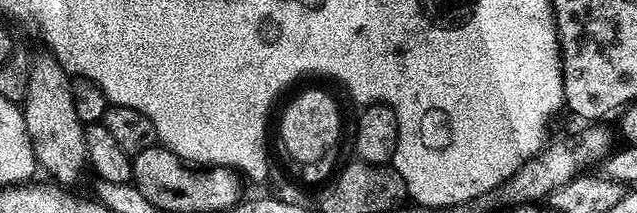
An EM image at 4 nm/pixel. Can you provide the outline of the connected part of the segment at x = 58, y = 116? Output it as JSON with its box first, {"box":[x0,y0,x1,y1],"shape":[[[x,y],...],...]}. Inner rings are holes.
{"box":[22,59,89,187],"shape":[[[54,59],[38,60],[31,66],[29,93],[22,104],[26,131],[34,147],[36,164],[49,173],[57,186],[72,187],[72,184],[89,168],[88,148],[86,147],[85,125],[74,111],[72,94],[73,78]]]}

